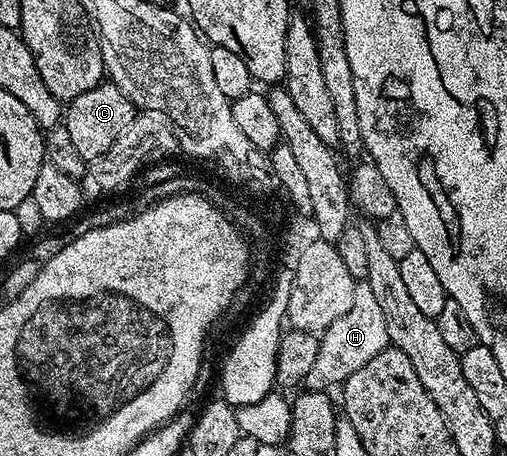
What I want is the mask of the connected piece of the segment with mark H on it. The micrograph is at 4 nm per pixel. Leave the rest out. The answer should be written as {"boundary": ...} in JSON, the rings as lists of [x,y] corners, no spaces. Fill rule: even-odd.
{"boundary":[[[358,282],[355,286],[355,299],[347,314],[335,318],[331,326],[327,326],[319,336],[319,354],[315,358],[315,366],[307,370],[303,381],[304,387],[309,390],[329,390],[332,384],[344,385],[355,370],[371,362],[375,354],[379,354],[384,348],[390,347],[387,334],[387,318],[383,318],[383,309],[379,301],[375,299],[375,293],[371,286],[364,282]]]}

